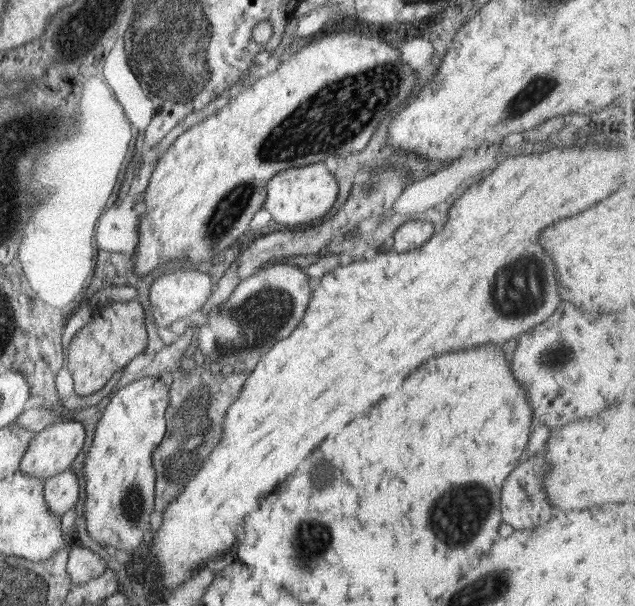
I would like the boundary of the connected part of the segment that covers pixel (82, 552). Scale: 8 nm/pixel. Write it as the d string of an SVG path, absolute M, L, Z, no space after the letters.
M70 544L67 572L70 574L71 583L79 585L91 579L100 577L106 570L106 563L97 553L87 548Z

